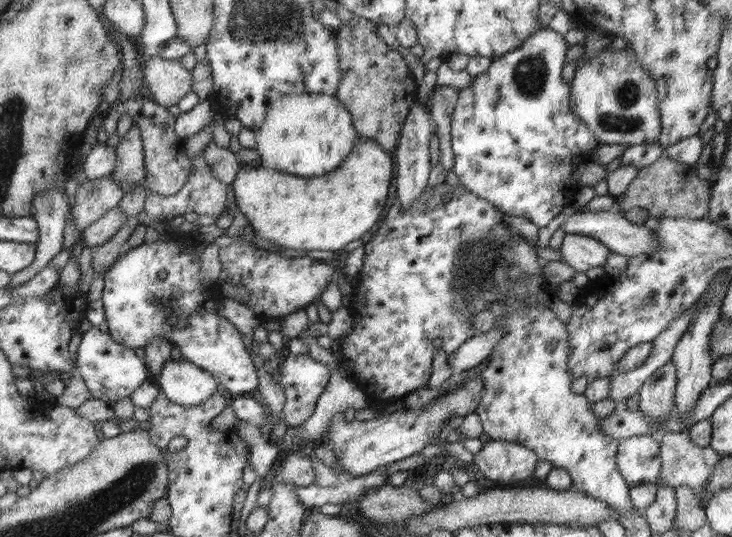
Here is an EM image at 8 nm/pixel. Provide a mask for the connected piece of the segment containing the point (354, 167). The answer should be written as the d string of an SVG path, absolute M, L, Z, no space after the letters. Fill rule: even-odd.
M358 136L351 155L326 176L304 178L279 170L266 170L258 164L254 167L240 166L238 178L230 185L236 205L252 225L256 236L292 250L340 250L348 242L362 238L362 234L366 234L380 220L386 206L392 176L392 158L374 139Z

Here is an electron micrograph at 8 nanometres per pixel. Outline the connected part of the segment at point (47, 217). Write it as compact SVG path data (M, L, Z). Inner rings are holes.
M54 188L48 192L42 192L35 203L32 204L34 211L32 217L38 221L39 242L35 246L37 251L36 260L30 267L12 274L6 289L14 295L24 282L28 282L32 276L36 276L48 266L48 262L63 248L63 236L67 226L67 216L70 212L68 196L65 190Z

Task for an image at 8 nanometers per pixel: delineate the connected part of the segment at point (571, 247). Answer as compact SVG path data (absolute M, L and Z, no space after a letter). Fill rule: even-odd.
M566 234L559 248L562 261L577 272L586 272L593 266L606 264L610 249L595 237Z

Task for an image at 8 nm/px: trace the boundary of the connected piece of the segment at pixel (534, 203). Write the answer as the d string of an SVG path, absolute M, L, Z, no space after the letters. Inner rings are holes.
M547 27L536 31L516 50L493 58L488 71L474 77L472 85L459 92L451 118L453 170L461 186L495 205L504 215L528 218L539 228L572 205L580 188L572 172L580 164L593 162L594 150L601 146L594 133L571 110L571 84L562 78L568 50L562 34Z

